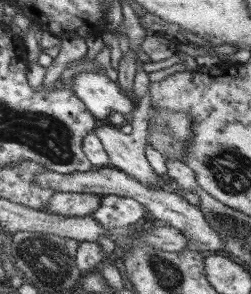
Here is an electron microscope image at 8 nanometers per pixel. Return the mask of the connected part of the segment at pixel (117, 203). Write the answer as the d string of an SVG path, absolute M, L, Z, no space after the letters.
M107 195L100 202L100 206L96 208L96 211L92 212L91 216L105 230L130 227L140 221L143 213L142 207L136 200L116 195Z

